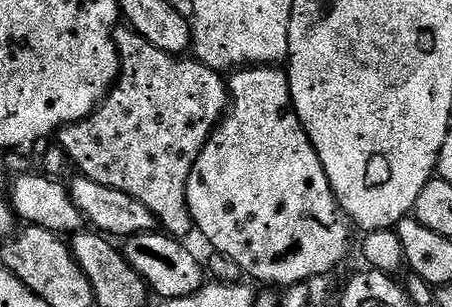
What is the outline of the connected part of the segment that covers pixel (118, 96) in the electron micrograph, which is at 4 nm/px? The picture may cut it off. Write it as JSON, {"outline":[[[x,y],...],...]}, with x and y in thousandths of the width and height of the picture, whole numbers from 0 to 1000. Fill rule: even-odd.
{"outline":[[[270,81],[252,104],[252,143],[261,163],[265,186],[265,225],[261,228],[261,264],[246,283],[232,322],[208,352],[208,365],[192,388],[179,388],[173,401],[153,401],[148,414],[139,414],[126,430],[124,453],[131,453],[135,489],[142,495],[144,515],[155,518],[175,544],[179,567],[188,580],[212,590],[232,609],[248,616],[265,616],[265,629],[283,629],[283,642],[301,642],[301,655],[310,655],[310,668],[327,668],[327,681],[336,681],[336,694],[350,713],[352,730],[361,743],[385,739],[394,726],[394,700],[409,704],[412,681],[412,606],[416,603],[416,577],[425,564],[425,550],[434,537],[434,524],[442,511],[442,498],[451,485],[451,472],[465,456],[465,436],[473,430],[482,404],[491,397],[509,336],[509,300],[504,270],[485,235],[471,231],[460,212],[438,202],[427,186],[387,186],[363,173],[363,160],[345,160],[345,147],[336,147],[327,134],[319,134],[319,121],[310,121],[310,107],[301,107],[283,81]]]}

